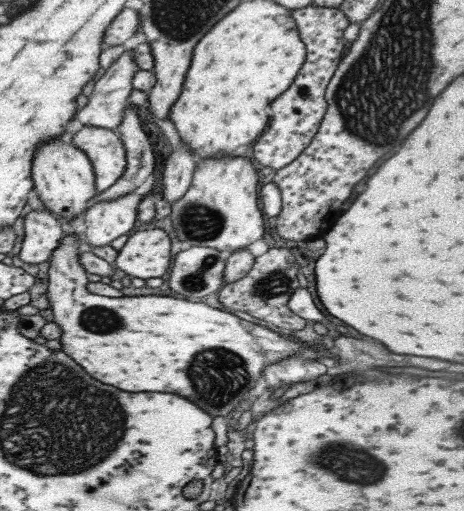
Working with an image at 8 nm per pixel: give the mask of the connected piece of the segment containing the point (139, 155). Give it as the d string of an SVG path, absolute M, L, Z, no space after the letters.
M126 107L122 123L114 131L122 140L126 150L126 170L118 177L115 185L106 191L96 193L94 202L110 201L110 199L118 199L122 195L132 193L134 189L148 181L148 176L152 175L156 167L156 157L152 152L152 145L132 107Z

